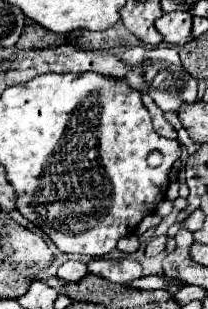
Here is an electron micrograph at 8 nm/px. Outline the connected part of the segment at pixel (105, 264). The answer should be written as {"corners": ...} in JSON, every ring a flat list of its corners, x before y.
{"corners":[[121,257,121,259,93,259,87,263,89,273,95,273,107,281,127,285,133,279,141,277,141,265,133,259]]}

